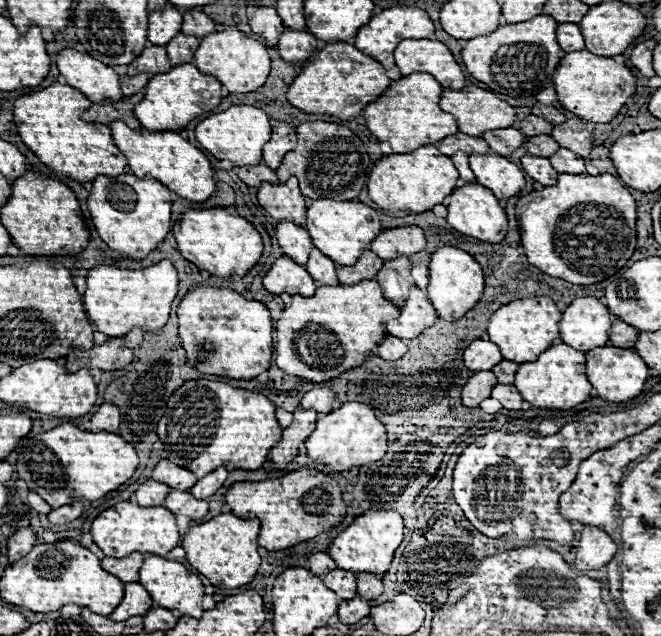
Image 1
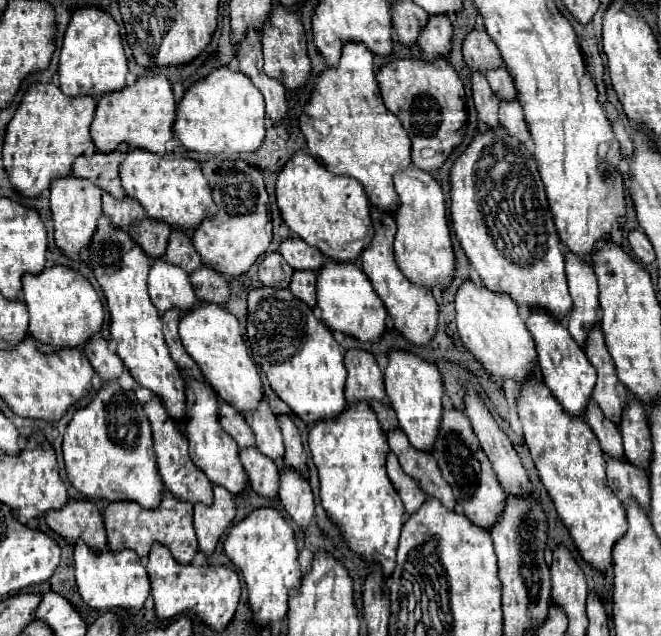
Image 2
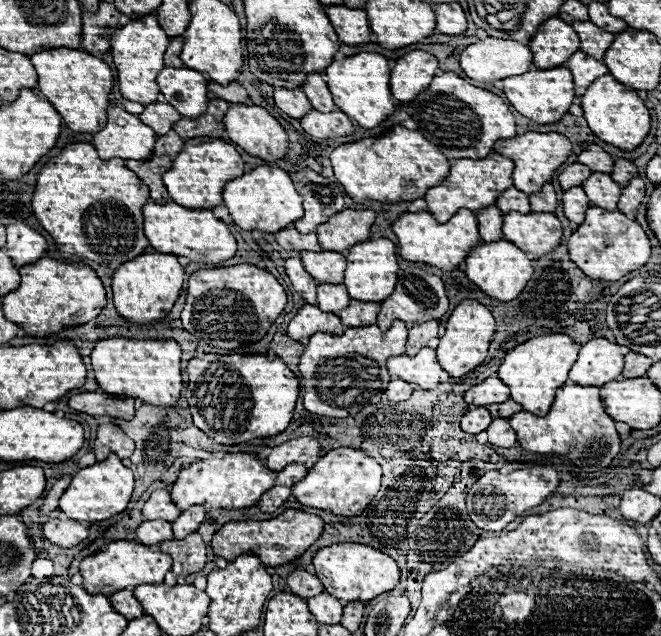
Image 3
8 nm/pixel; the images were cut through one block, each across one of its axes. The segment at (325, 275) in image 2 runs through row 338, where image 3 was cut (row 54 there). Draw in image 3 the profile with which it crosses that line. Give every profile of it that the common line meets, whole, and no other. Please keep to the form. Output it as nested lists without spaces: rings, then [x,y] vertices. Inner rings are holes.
[[[362,52],[344,60],[334,60],[326,68],[328,88],[334,96],[336,106],[352,120],[358,122],[358,126],[366,130],[378,128],[390,114],[394,114],[394,102],[390,94],[390,64],[380,54]]]

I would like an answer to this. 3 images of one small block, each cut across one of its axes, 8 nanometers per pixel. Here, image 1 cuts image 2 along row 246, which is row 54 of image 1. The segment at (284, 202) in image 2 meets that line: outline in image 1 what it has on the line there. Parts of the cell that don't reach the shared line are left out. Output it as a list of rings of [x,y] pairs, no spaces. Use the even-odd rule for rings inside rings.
[[[330,42],[302,66],[302,74],[294,78],[288,90],[288,102],[306,114],[328,114],[352,122],[370,102],[376,102],[388,86],[390,78],[382,64],[370,60],[370,56],[362,56],[352,44]]]

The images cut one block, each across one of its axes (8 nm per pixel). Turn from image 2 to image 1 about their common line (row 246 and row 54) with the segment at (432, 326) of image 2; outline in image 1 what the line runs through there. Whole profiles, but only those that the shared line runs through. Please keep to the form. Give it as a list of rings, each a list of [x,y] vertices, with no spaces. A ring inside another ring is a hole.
[[[394,6],[394,8],[380,12],[364,28],[360,28],[358,36],[354,38],[354,46],[360,52],[368,54],[370,58],[378,60],[386,70],[390,70],[394,66],[392,52],[398,46],[398,42],[402,42],[402,40],[430,40],[432,36],[434,36],[434,24],[424,10],[414,8],[414,6]]]

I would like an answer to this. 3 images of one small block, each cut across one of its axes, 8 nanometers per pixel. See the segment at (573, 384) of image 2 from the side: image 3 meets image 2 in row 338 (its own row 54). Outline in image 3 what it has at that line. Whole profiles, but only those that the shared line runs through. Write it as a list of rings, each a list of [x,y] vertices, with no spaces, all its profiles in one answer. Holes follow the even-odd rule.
[[[548,18],[530,40],[534,52],[534,66],[538,70],[558,68],[580,50],[580,38],[570,24],[560,18]]]

